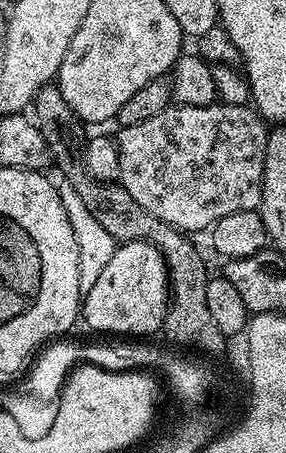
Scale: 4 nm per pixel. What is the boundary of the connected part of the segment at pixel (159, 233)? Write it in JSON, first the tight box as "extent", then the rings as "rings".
{"extent":[33,83,229,354],"rings":[[[52,83],[41,87],[41,91],[37,91],[33,102],[33,120],[39,126],[41,135],[45,135],[45,141],[51,149],[51,156],[54,164],[59,164],[59,169],[64,173],[66,184],[73,187],[73,191],[77,191],[77,195],[81,195],[81,199],[85,199],[85,207],[89,207],[89,211],[93,214],[93,219],[97,219],[97,223],[101,223],[101,227],[105,227],[105,231],[109,231],[109,235],[113,235],[116,242],[125,241],[148,241],[150,245],[155,245],[161,251],[161,255],[167,260],[167,275],[171,282],[171,296],[167,306],[167,318],[163,320],[163,329],[167,337],[171,341],[176,341],[179,345],[192,345],[192,350],[198,351],[200,354],[219,353],[226,345],[229,345],[228,338],[224,337],[221,327],[217,327],[217,322],[213,319],[212,312],[209,311],[208,296],[206,295],[206,285],[209,280],[209,272],[207,273],[207,261],[199,254],[199,249],[190,241],[192,239],[186,232],[176,229],[167,222],[163,222],[159,218],[155,218],[153,214],[141,207],[133,196],[129,195],[127,190],[119,183],[108,183],[99,181],[88,171],[83,163],[80,150],[77,148],[82,146],[85,141],[83,137],[83,129],[85,122],[78,117],[73,111],[73,107],[69,107],[69,103],[65,101],[65,95],[59,90],[58,84]]]}

